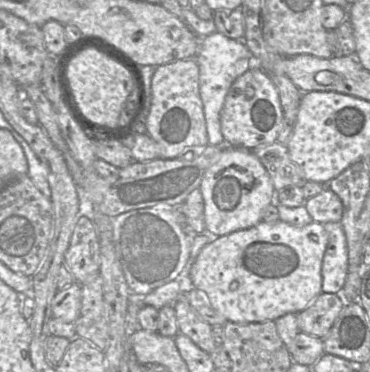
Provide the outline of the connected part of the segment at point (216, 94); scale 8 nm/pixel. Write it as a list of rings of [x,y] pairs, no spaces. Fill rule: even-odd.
[[[215,32],[200,39],[200,50],[195,57],[199,67],[200,97],[203,103],[208,143],[224,146],[226,141],[221,131],[221,112],[234,81],[254,67],[254,56],[242,40],[233,40]]]

